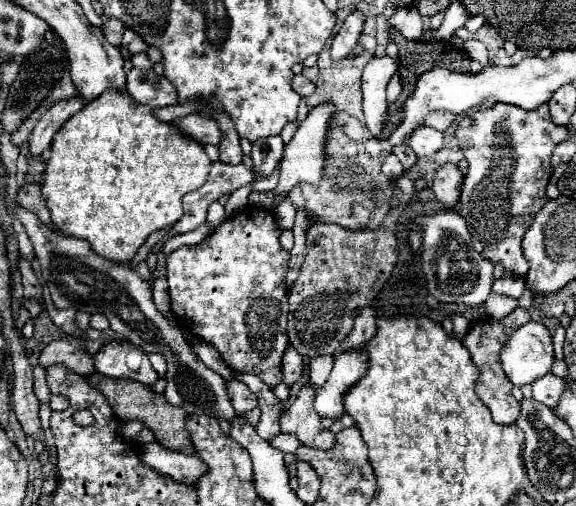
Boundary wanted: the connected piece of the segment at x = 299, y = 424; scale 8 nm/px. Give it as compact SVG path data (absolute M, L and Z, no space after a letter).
M307 383L301 387L293 405L281 413L281 431L295 433L299 441L315 449L333 449L335 435L321 425L319 413L313 409L315 385Z

